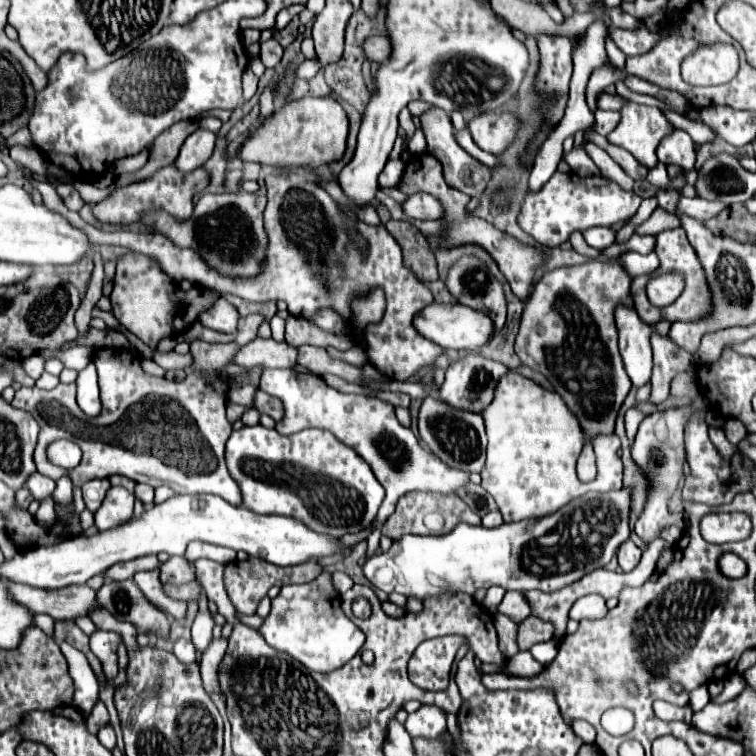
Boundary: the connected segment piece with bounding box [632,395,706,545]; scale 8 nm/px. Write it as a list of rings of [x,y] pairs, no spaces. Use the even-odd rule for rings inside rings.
[[[698,395],[698,399],[694,403],[682,407],[682,409],[670,409],[670,411],[648,415],[638,427],[638,433],[636,433],[634,445],[632,445],[632,459],[644,469],[644,473],[648,475],[648,479],[652,483],[652,491],[650,491],[646,509],[634,527],[636,535],[642,537],[644,545],[648,545],[652,539],[656,539],[658,533],[668,525],[678,525],[681,529],[686,526],[687,514],[685,512],[671,513],[666,505],[668,505],[672,491],[678,487],[678,479],[682,475],[682,463],[686,459],[686,451],[684,451],[686,421],[692,411],[702,409],[702,407],[706,407],[706,401],[702,395]]]

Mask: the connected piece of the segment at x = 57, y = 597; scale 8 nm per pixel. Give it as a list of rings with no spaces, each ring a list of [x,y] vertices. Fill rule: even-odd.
[[[6,581],[10,599],[30,613],[48,613],[56,621],[76,619],[78,615],[88,615],[96,603],[96,591],[88,585],[70,585],[62,589],[36,589],[30,585]]]

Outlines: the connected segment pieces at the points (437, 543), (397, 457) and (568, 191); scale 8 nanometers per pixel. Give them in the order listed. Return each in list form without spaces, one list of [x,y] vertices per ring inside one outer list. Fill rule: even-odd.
[[[622,487],[610,493],[586,493],[580,499],[566,503],[552,515],[542,519],[524,519],[518,523],[502,523],[500,527],[486,529],[482,525],[466,525],[460,523],[452,533],[442,537],[418,537],[418,535],[404,535],[402,539],[394,541],[386,553],[374,555],[368,563],[362,565],[364,575],[370,583],[386,593],[402,593],[402,595],[416,595],[424,599],[426,595],[438,595],[442,591],[466,591],[474,595],[478,587],[492,587],[500,585],[508,591],[526,591],[526,589],[540,589],[540,591],[556,591],[566,587],[586,573],[600,569],[610,563],[620,543],[630,537],[630,509],[632,509],[632,489]]]
[[[264,369],[260,389],[282,399],[284,403],[286,415],[276,423],[276,431],[280,435],[292,435],[308,427],[328,429],[338,441],[352,447],[372,467],[376,479],[386,491],[376,517],[378,525],[382,525],[394,513],[398,499],[414,489],[456,493],[458,487],[468,483],[468,473],[448,467],[436,455],[418,445],[414,433],[396,419],[394,407],[388,401],[378,397],[346,395],[328,387],[316,375],[294,373],[292,369]]]
[[[556,171],[542,191],[526,195],[518,221],[540,245],[558,247],[568,241],[572,231],[584,231],[598,225],[610,227],[612,223],[630,219],[638,211],[640,201],[642,199],[634,191],[624,191],[606,177],[578,177],[574,173]]]

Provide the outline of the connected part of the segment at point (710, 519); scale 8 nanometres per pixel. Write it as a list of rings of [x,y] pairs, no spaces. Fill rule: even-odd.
[[[710,513],[702,519],[700,531],[708,543],[730,543],[746,539],[752,523],[745,513]]]

